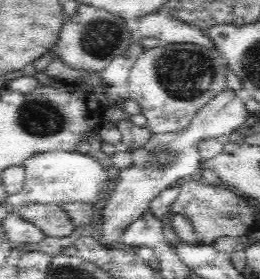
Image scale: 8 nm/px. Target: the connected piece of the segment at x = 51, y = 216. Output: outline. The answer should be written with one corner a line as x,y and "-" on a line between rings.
29,205
23,209
17,209
17,213
25,217
29,223
37,225
49,237
67,237
77,229
77,225
71,221
69,213
63,207

